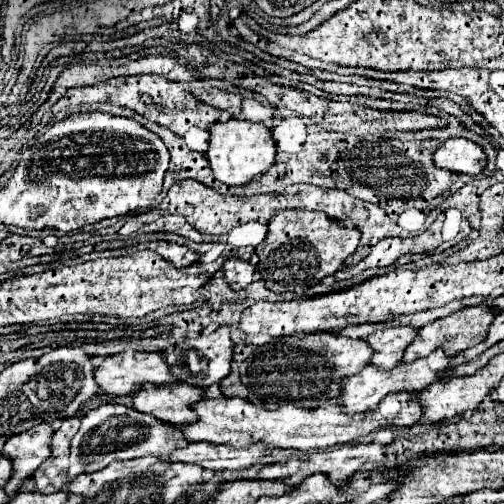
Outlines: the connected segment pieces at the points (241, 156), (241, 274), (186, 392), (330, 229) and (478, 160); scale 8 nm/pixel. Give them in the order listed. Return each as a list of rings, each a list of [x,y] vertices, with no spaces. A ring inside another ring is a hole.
[[[230,118],[228,122],[224,124],[216,122],[210,128],[206,158],[210,162],[214,178],[224,182],[226,186],[242,186],[250,182],[254,176],[264,174],[274,164],[274,156],[276,156],[276,144],[272,140],[270,130],[262,122]]]
[[[228,258],[222,266],[222,272],[224,272],[224,280],[228,282],[228,286],[238,292],[252,282],[254,266],[250,262],[244,262],[238,258]]]
[[[180,382],[168,386],[142,384],[132,394],[132,408],[150,414],[164,424],[186,426],[186,422],[194,418],[194,410],[190,410],[190,404],[198,402],[204,396],[204,390],[194,390],[194,386],[186,386]]]
[[[280,210],[268,222],[268,236],[256,246],[260,258],[258,272],[266,282],[266,288],[282,294],[294,292],[302,294],[310,286],[318,284],[322,278],[340,270],[346,256],[354,254],[360,242],[360,232],[354,228],[342,228],[336,220],[330,220],[322,212],[306,210]]]
[[[450,138],[436,150],[434,164],[456,174],[476,176],[486,166],[486,154],[478,144],[466,138]]]

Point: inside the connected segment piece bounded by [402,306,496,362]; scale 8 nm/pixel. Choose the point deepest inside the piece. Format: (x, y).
(455, 333)

